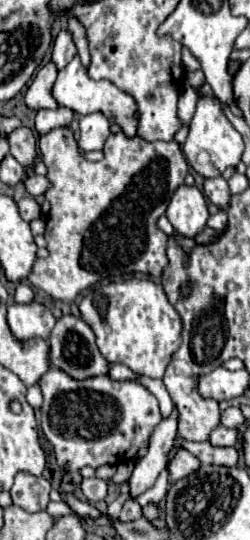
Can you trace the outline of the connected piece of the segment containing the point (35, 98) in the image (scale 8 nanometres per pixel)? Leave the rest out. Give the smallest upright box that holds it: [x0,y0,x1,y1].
[24,61,58,109]

